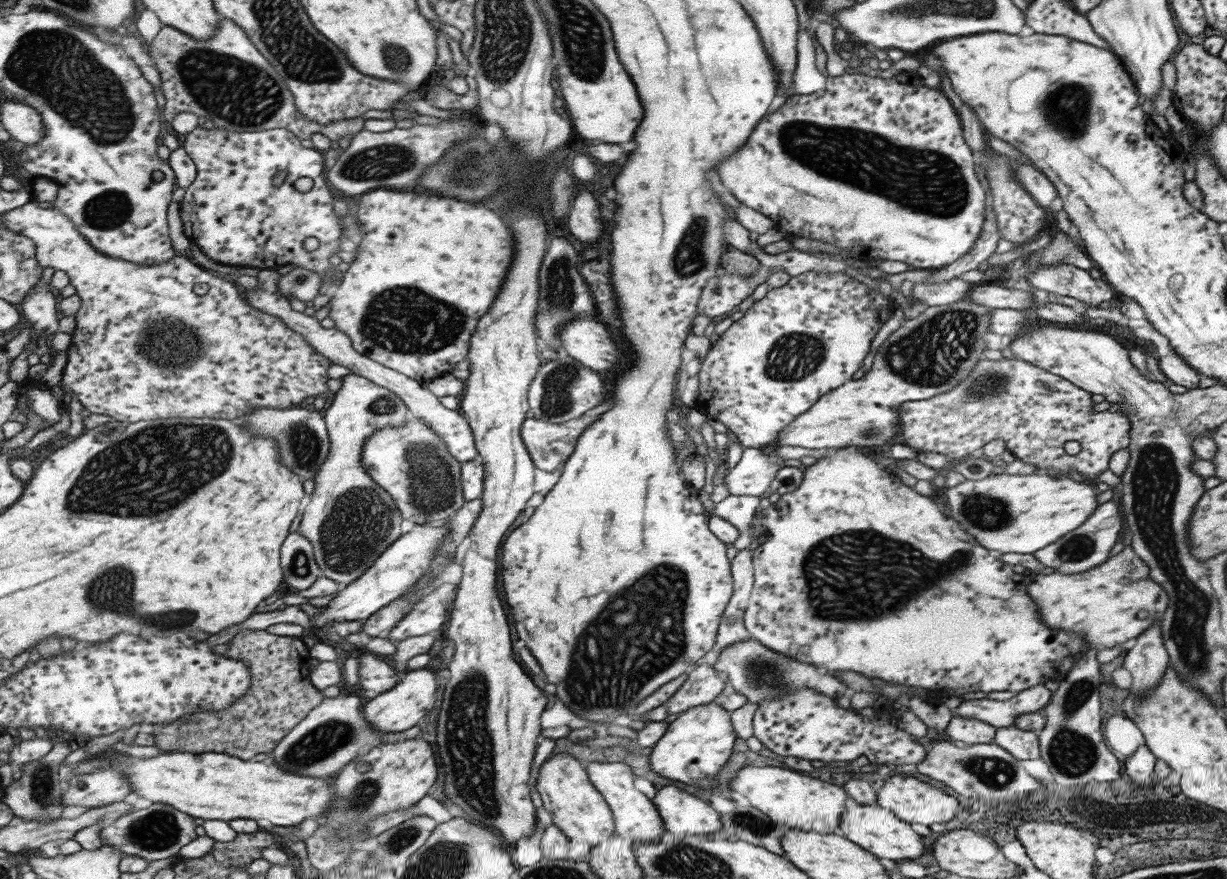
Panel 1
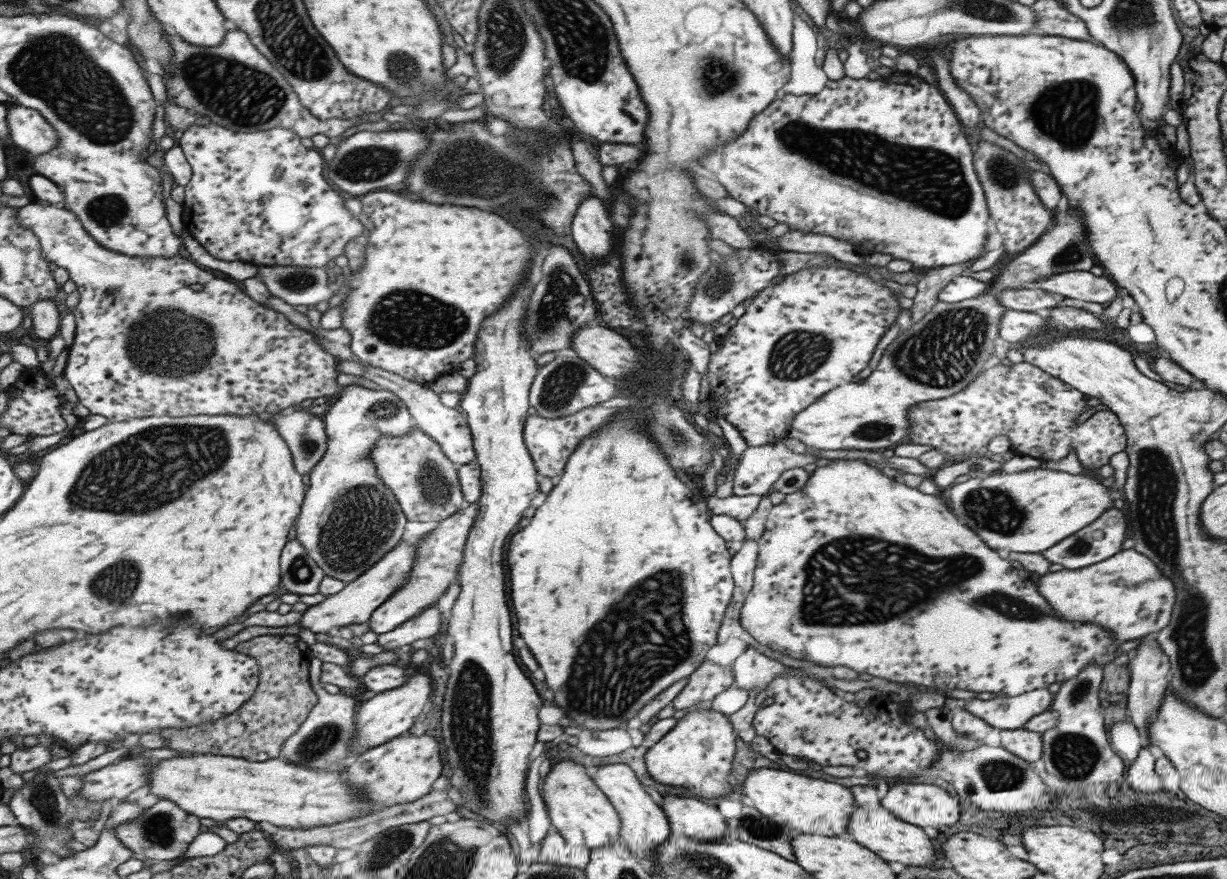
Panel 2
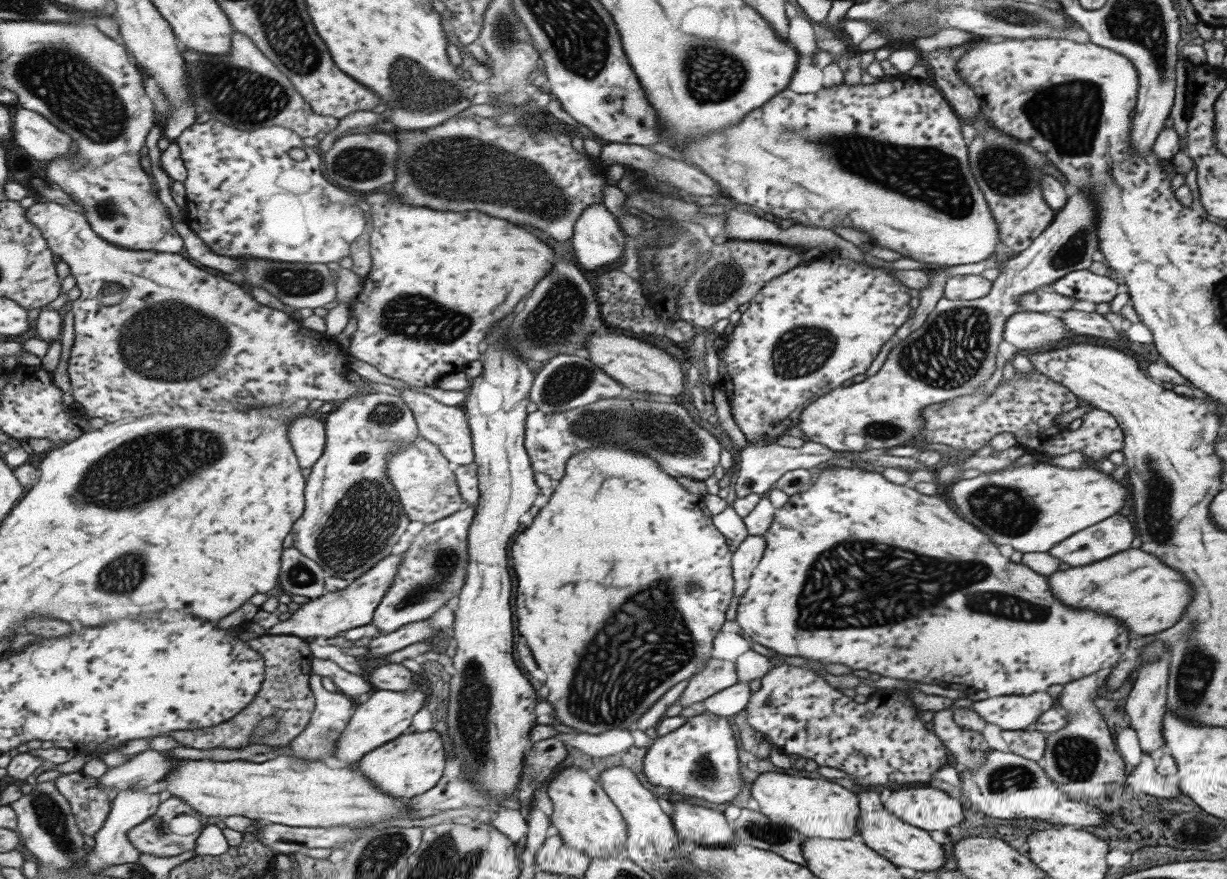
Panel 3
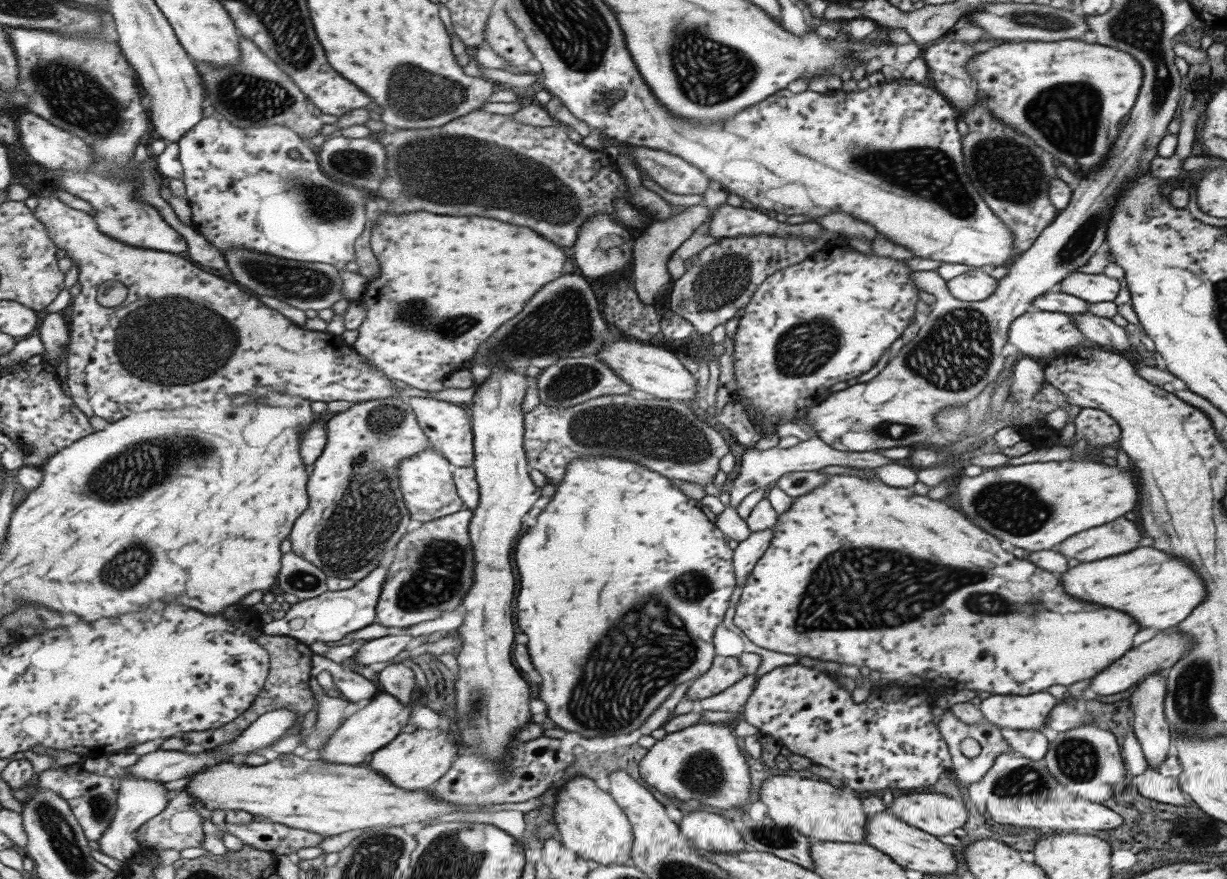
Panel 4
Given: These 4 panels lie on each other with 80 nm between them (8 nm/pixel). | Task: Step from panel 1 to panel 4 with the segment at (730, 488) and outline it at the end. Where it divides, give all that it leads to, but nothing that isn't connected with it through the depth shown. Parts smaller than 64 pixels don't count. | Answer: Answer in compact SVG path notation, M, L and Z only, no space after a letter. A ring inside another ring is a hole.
M812 436L805 440L799 441L797 445L789 448L772 447L766 450L758 450L754 447L745 449L739 460L739 473L733 480L733 487L730 490L730 503L731 506L736 508L739 501L750 492L773 486L774 482L786 472L799 472L799 471L818 471L824 466L844 466L853 468L875 468L876 466L885 466L886 464L898 463L908 466L907 460L893 460L891 458L883 457L880 451L869 451L867 454L864 452L847 452L845 450L835 450L827 446L822 440L816 436Z

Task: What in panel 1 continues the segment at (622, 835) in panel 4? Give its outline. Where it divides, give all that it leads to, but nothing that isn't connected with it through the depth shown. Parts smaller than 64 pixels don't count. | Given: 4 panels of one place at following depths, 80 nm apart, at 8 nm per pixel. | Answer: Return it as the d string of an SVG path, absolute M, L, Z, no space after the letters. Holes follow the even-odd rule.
M559 753L555 754L555 756L551 755L550 758L547 758L547 760L539 766L534 785L543 808L545 808L551 816L551 822L567 836L569 840L585 842L590 847L595 847L600 842L602 843L605 839L615 834L614 822L607 803L589 782L583 765L584 764L578 760L575 760L575 758L569 756L569 754Z

